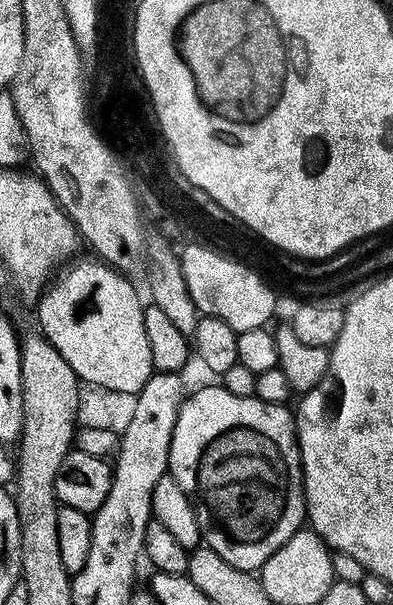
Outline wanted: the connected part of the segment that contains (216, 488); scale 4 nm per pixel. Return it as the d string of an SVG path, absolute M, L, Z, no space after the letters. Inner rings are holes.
M223 386L216 388L200 388L196 393L185 399L184 405L180 407L178 422L174 422L174 438L170 442L170 458L168 459L168 472L179 484L185 494L192 499L192 506L196 509L198 526L203 543L214 554L226 558L230 566L238 566L238 570L256 572L263 569L264 563L290 539L296 532L301 531L306 520L306 509L304 507L304 471L300 461L300 444L296 440L296 421L291 407L283 404L267 404L257 400L255 396L239 396L230 394Z

